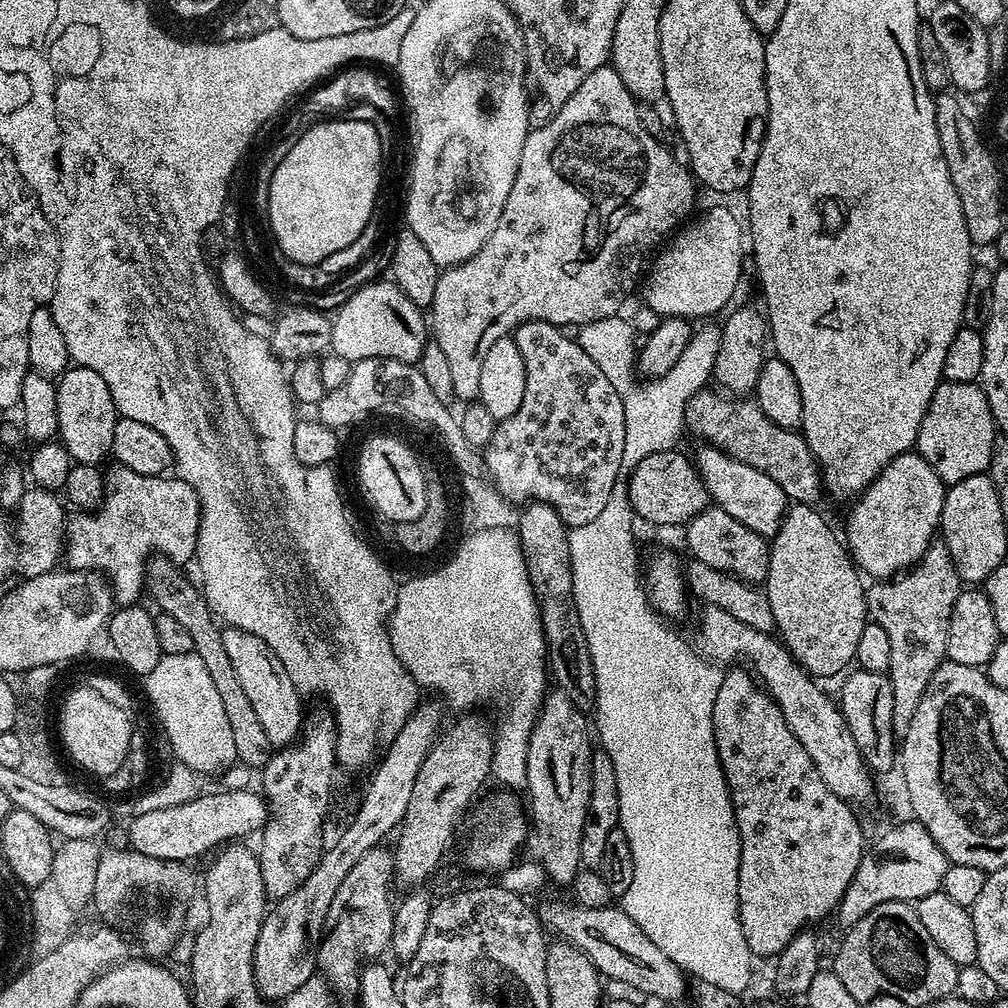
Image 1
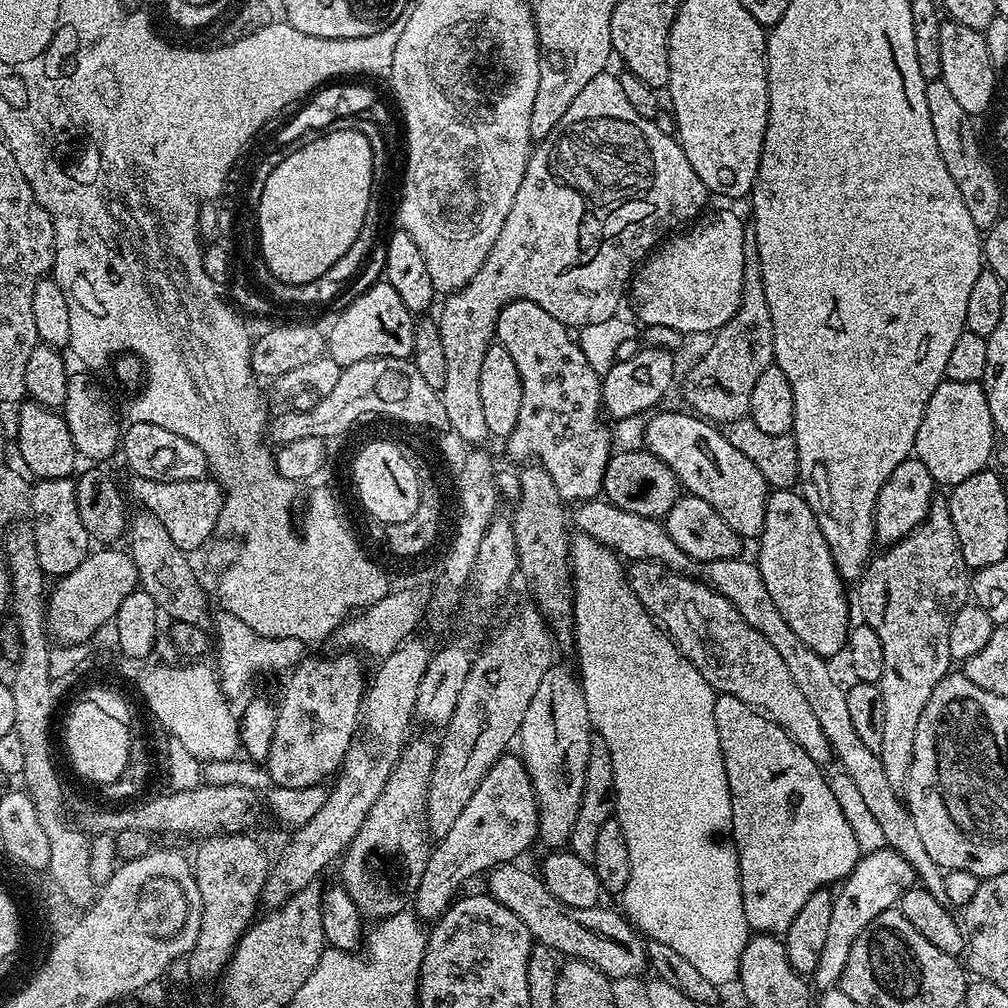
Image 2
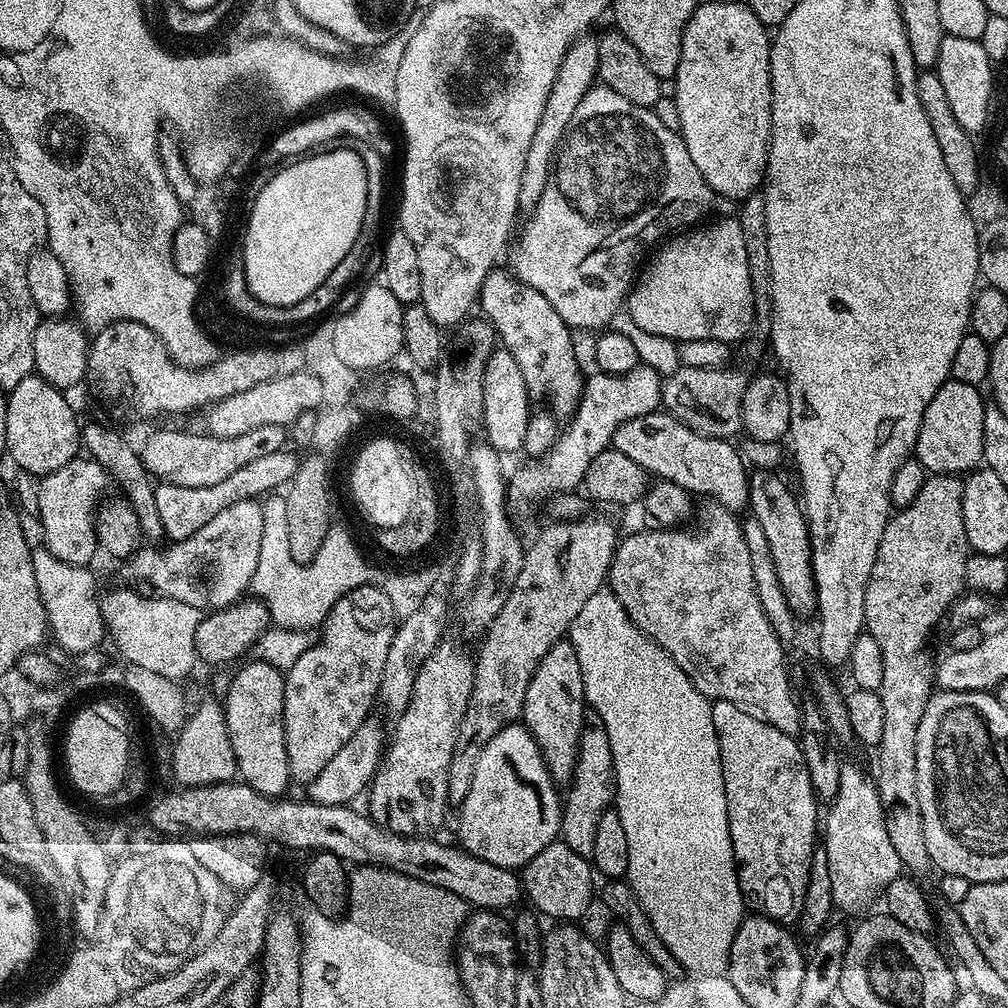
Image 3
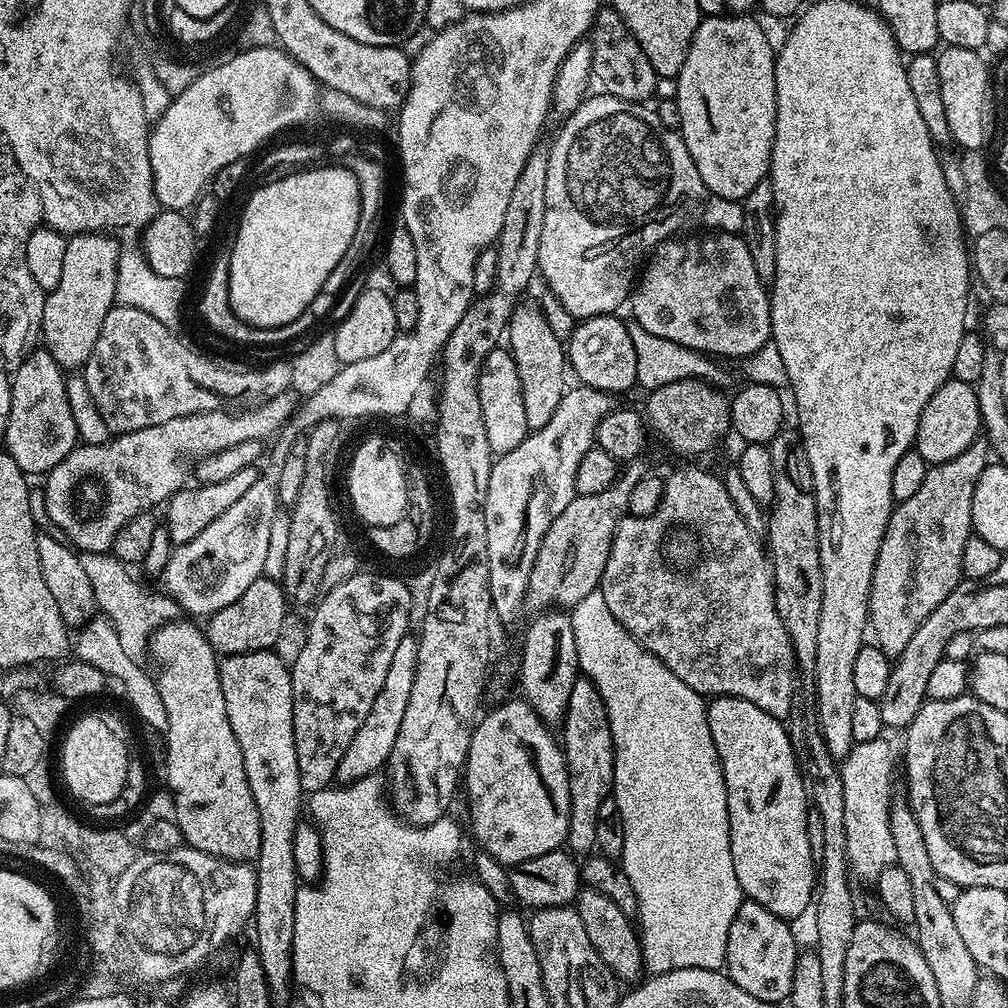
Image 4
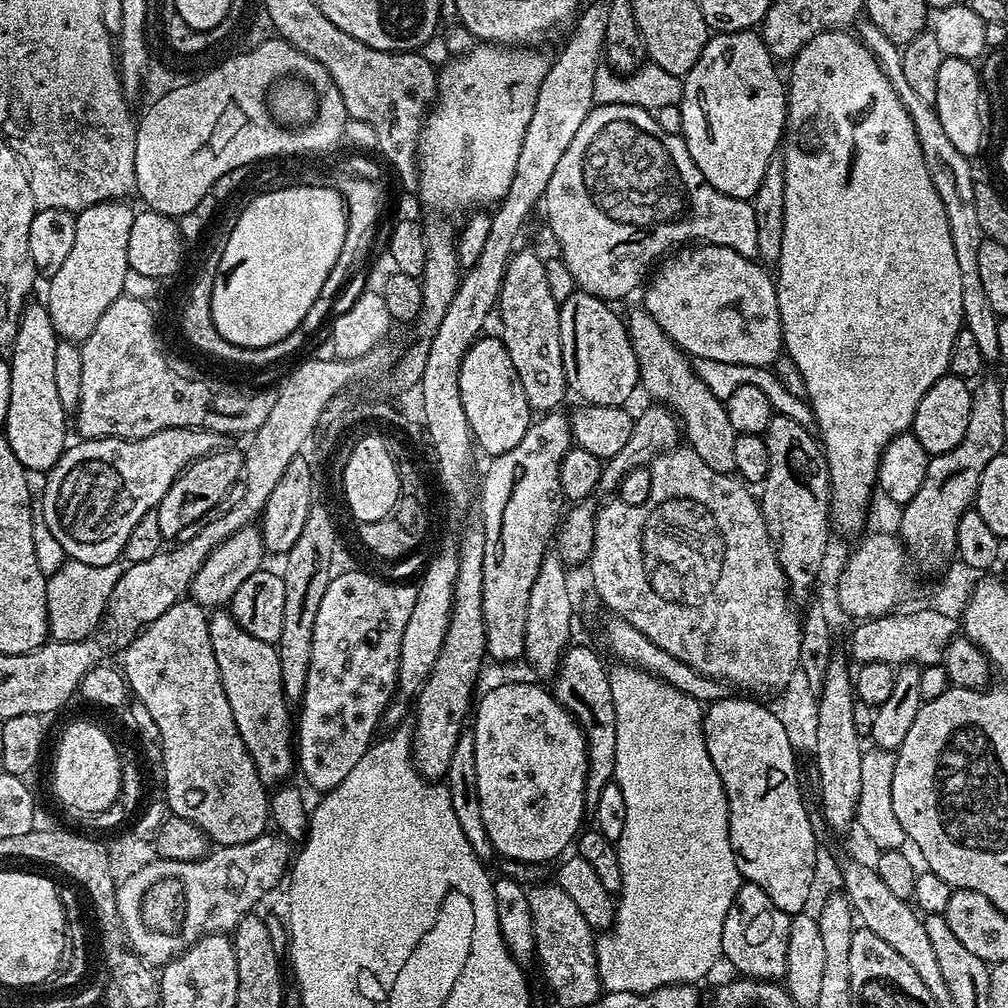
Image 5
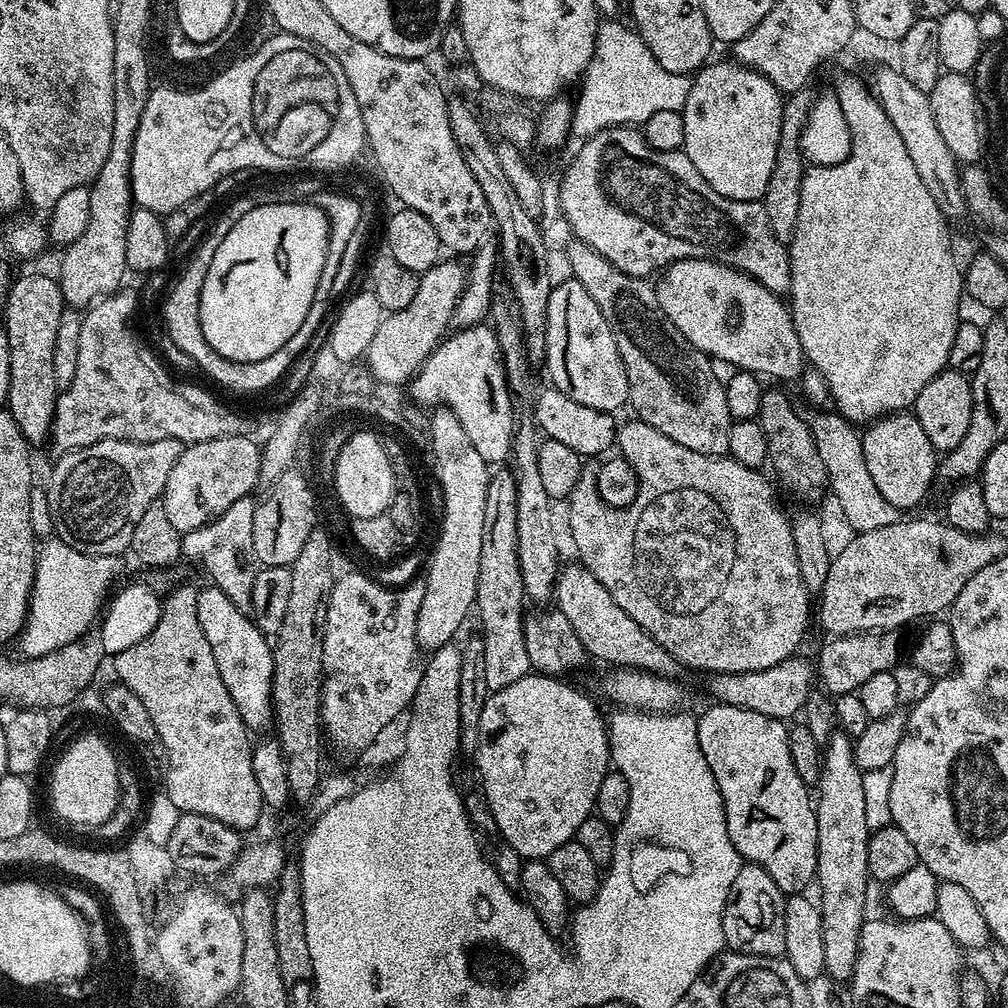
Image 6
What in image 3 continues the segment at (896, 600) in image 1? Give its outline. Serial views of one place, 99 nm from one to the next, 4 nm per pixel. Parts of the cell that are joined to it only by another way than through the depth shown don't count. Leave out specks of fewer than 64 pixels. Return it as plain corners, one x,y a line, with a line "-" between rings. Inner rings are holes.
932,474
918,490
918,498
899,509
889,519
878,546
878,558
866,586
864,626
878,641
882,650
882,742
874,750
876,756
875,786
884,811
886,831
903,867
913,877
921,878
933,867
930,850
926,850
926,834
922,826
922,806
918,803
918,726
928,700
934,694
934,657
928,653
928,639
936,623
948,615
952,603
965,591
964,575
970,555
966,538
966,522
962,522
962,490
964,480
956,474

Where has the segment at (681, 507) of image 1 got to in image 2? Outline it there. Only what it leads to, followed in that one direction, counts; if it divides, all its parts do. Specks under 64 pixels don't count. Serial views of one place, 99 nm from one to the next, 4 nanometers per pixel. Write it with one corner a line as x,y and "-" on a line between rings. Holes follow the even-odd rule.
617,451
608,460
603,495
606,500
631,514
640,514
655,518
667,516
676,500
682,495
680,481
676,479
674,470
657,458
653,452

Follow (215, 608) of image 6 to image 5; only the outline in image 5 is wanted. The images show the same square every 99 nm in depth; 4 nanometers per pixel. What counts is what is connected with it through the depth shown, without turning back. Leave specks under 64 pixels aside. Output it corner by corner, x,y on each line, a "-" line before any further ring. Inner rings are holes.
216,610
209,615
208,633
210,646
214,646
214,662
218,662
218,674
222,678
222,690
226,690
226,702
230,702
234,714
234,726
242,734
242,742
262,783
279,785
294,772
294,716
288,713
290,701
284,697
277,645
246,634
228,610

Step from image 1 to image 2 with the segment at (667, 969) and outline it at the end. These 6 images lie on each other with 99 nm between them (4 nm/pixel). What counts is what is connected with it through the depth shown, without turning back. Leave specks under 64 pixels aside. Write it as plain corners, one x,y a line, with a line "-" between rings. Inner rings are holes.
513,862
500,864
492,869
486,876
486,880
488,880
486,892
498,902
502,902
502,906
506,906
514,914
518,914
518,918
522,918
522,922
526,922
526,930
530,930
533,941
550,946
561,957
585,960
599,972
606,974
611,981
631,976
643,977
644,971
646,973
649,971
650,961
645,937
619,911
617,911
618,913
611,912
610,909
604,908
605,906
595,908
566,906
566,902
558,902
558,898
554,898
554,894
550,894
550,890
546,890
543,879
537,873
535,876
530,869
519,868
520,866
519,863

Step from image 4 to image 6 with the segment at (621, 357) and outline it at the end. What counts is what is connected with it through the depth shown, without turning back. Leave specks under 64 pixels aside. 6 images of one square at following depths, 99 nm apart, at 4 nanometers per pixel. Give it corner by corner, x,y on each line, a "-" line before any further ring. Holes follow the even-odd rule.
571,278
557,283
548,303
548,350
546,365
551,387
565,392
582,406
594,406
594,410
615,413
616,408
628,404
628,379
626,366
618,354
618,342
602,318
602,310
586,294
582,286

